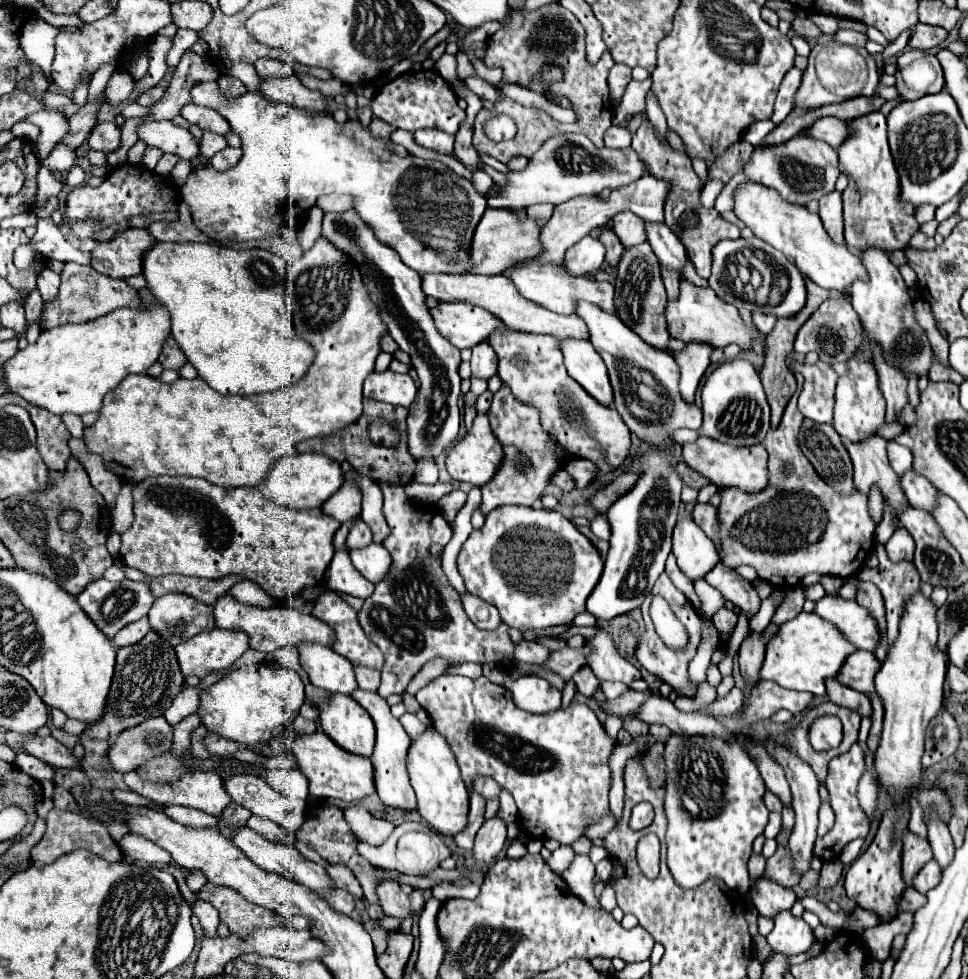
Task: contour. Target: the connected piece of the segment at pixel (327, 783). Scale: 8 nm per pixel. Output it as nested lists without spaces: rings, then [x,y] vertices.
[[[286,730],[282,736],[278,736],[268,746],[264,746],[264,752],[270,756],[276,756],[282,750],[292,750],[298,758],[300,770],[310,780],[310,796],[314,796],[314,798],[338,798],[344,802],[358,802],[358,800],[376,792],[374,768],[372,768],[370,758],[354,756],[354,754],[338,748],[338,744],[334,744],[324,732],[314,732],[312,736],[302,736],[302,738],[296,738],[292,742],[288,740],[288,732],[290,730]]]

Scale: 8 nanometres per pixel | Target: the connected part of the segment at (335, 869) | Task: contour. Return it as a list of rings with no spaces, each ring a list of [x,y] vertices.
[[[332,864],[332,866],[326,868],[326,872],[328,872],[328,876],[336,882],[338,888],[342,888],[342,890],[358,896],[358,898],[362,898],[362,886],[358,884],[358,880],[356,880],[356,876],[350,872],[350,868]]]

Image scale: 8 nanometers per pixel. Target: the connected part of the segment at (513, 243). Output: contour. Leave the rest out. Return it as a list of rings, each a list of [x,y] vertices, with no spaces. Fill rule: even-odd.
[[[488,208],[474,232],[474,240],[470,248],[470,254],[472,254],[470,264],[474,264],[474,268],[470,268],[470,274],[482,274],[482,276],[502,274],[506,268],[526,258],[532,258],[540,252],[542,252],[540,226],[532,218],[526,218],[524,222],[520,222],[516,214],[512,214],[510,210]]]

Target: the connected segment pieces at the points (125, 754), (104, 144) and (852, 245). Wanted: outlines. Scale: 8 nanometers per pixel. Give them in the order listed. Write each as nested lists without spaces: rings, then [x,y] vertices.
[[[158,716],[122,732],[116,738],[108,758],[116,772],[126,774],[136,770],[142,762],[166,752],[170,744],[172,726],[166,722],[164,716]]]
[[[100,122],[90,132],[88,144],[90,144],[90,148],[100,150],[104,154],[114,152],[114,148],[118,148],[118,144],[120,144],[120,128],[114,122]]]
[[[872,112],[850,122],[850,126],[852,136],[838,148],[840,172],[850,180],[844,190],[844,242],[854,252],[862,248],[904,250],[920,224],[914,218],[914,206],[898,200],[898,172],[886,140],[886,118],[880,112]]]

